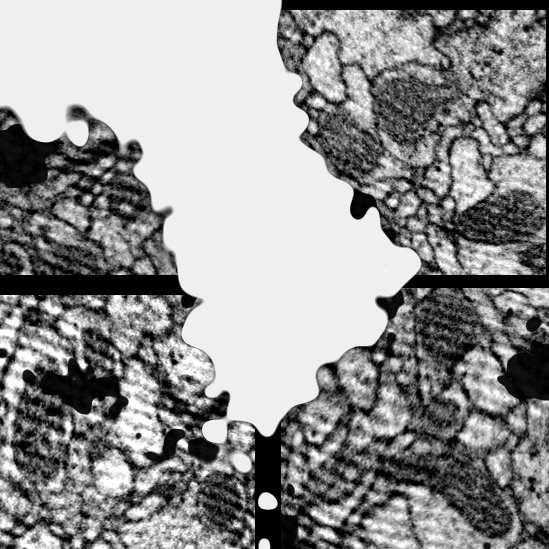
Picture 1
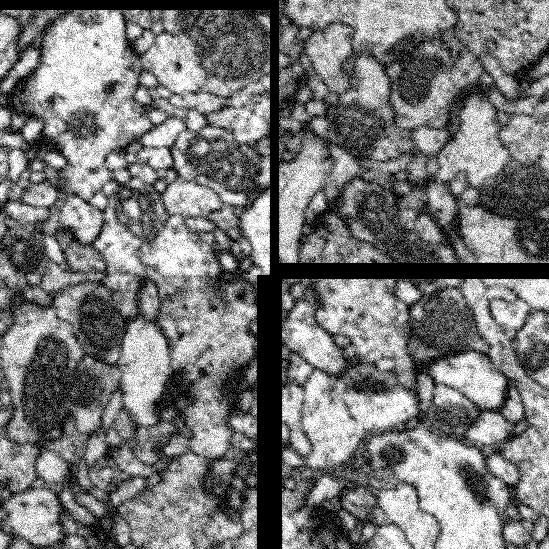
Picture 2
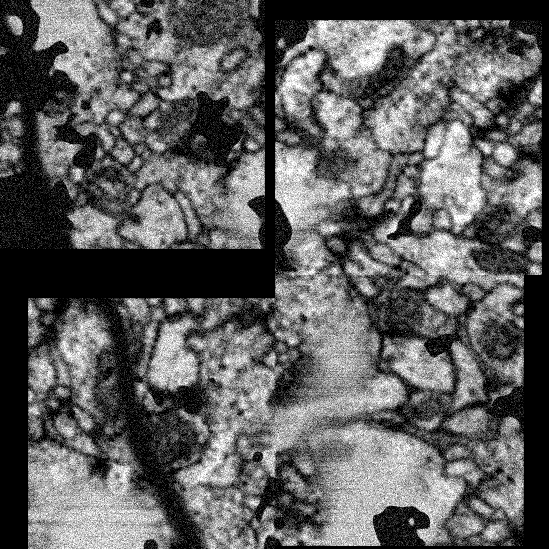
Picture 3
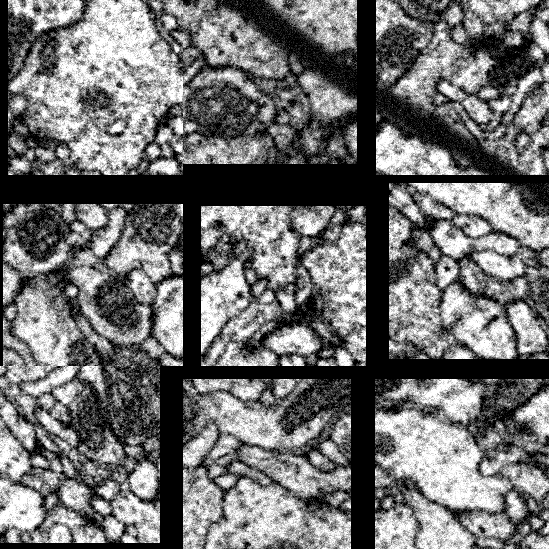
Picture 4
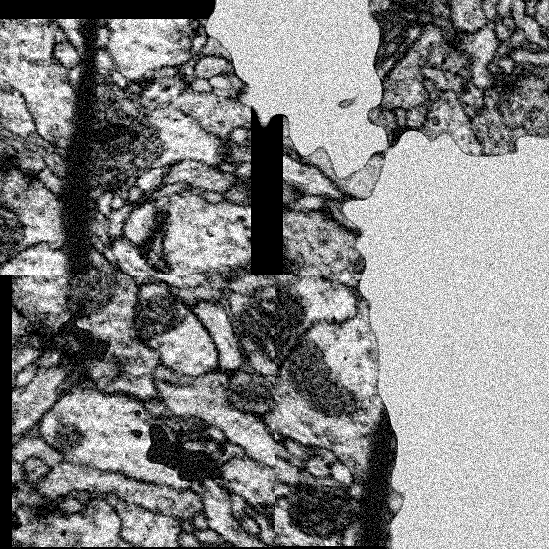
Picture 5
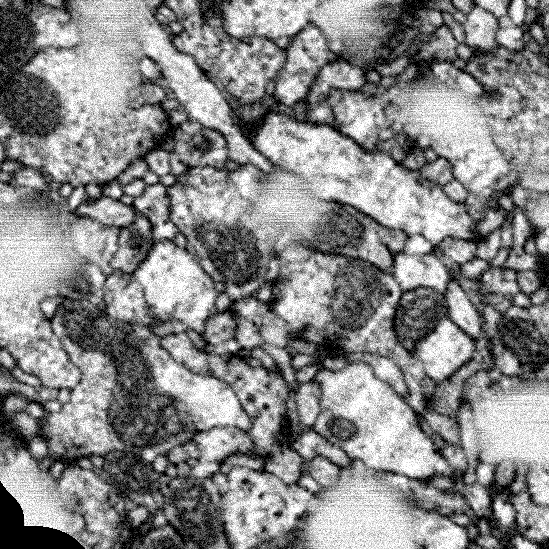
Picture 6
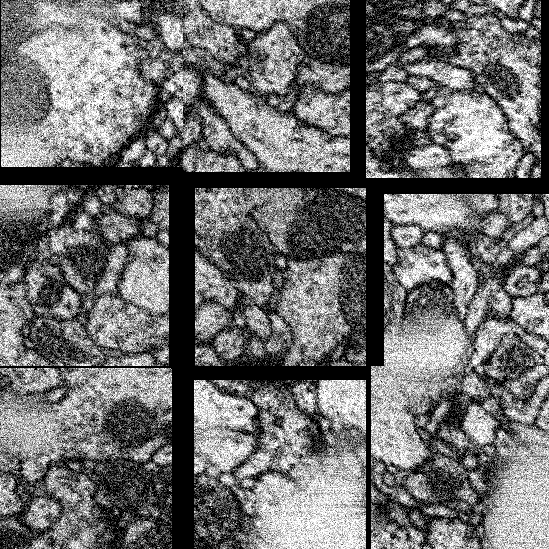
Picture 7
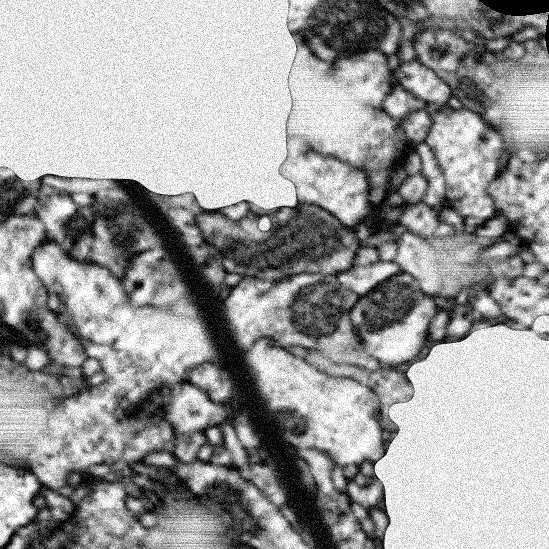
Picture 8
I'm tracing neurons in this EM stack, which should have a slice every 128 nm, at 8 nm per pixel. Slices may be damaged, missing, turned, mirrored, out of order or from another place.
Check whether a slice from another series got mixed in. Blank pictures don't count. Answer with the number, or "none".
none

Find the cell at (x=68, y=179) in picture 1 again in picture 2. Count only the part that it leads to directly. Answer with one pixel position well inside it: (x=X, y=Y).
(x=42, y=195)

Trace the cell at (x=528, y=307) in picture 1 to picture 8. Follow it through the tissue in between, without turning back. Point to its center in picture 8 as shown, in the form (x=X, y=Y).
(x=362, y=278)

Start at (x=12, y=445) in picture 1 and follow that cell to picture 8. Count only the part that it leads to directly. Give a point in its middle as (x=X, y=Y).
(x=5, y=260)

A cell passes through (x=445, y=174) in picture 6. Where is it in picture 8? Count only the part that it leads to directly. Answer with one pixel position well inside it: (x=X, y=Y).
(x=415, y=189)

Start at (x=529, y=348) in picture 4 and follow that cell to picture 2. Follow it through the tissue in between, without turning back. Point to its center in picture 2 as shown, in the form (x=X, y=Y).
(x=513, y=411)

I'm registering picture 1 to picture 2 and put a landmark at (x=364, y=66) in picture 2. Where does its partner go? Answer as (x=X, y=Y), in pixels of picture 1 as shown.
(x=350, y=82)

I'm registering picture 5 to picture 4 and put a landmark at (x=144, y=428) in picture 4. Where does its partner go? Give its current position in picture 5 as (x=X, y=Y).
(x=109, y=179)

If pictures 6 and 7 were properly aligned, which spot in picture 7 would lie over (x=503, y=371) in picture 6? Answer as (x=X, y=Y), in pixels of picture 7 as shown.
(x=490, y=373)

